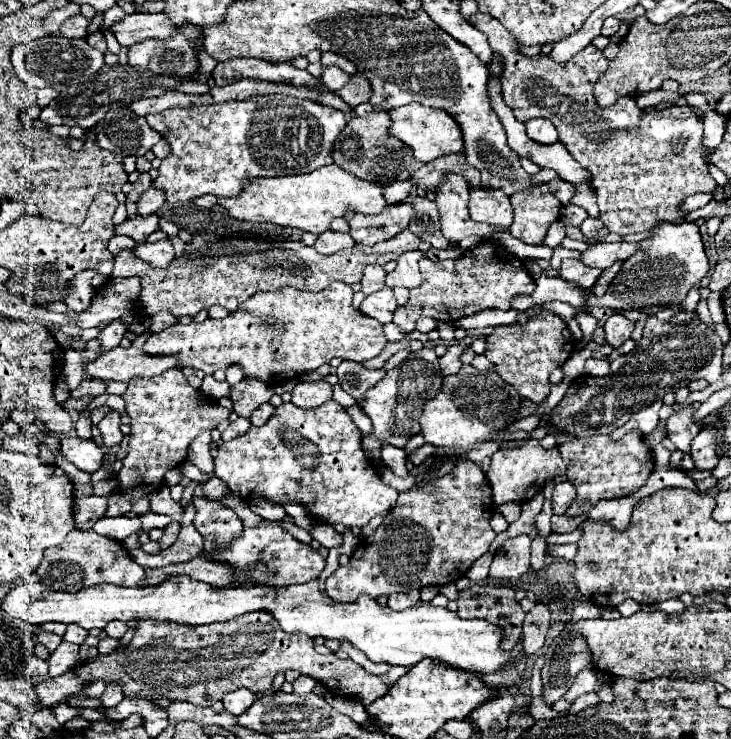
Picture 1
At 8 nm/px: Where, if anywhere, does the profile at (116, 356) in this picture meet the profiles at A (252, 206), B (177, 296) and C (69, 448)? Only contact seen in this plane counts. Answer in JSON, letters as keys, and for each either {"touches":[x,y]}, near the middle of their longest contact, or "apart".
{"A":"apart","B":"apart","C":"apart"}

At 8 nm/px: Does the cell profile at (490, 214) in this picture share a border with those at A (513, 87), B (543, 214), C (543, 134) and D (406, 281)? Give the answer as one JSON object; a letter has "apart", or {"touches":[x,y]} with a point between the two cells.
{"A":"apart","B":{"touches":[512,211]},"C":"apart","D":"apart"}

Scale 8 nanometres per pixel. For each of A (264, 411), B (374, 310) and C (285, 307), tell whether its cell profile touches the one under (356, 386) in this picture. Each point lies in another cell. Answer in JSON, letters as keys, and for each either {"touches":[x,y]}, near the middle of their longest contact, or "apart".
{"A":"apart","B":"apart","C":{"touches":[353,360]}}

